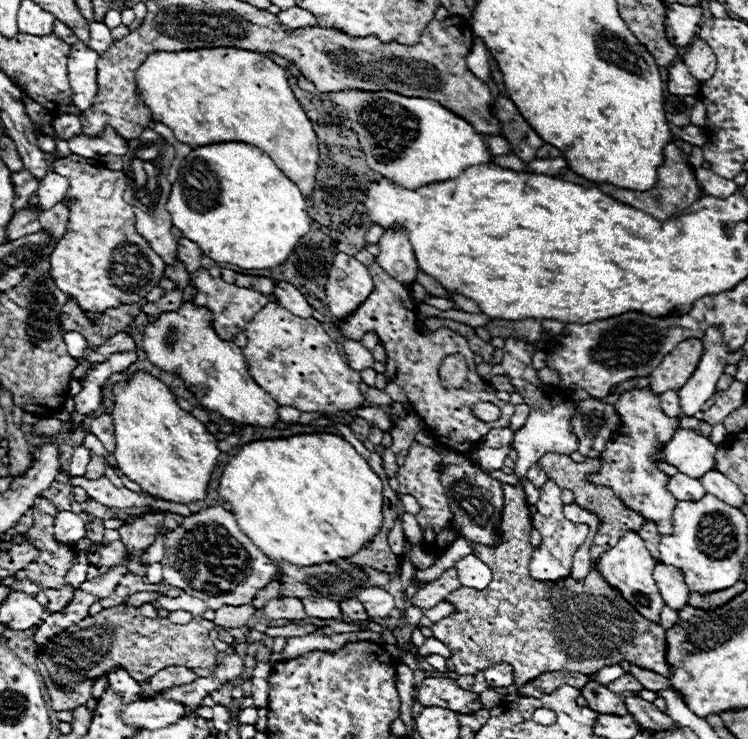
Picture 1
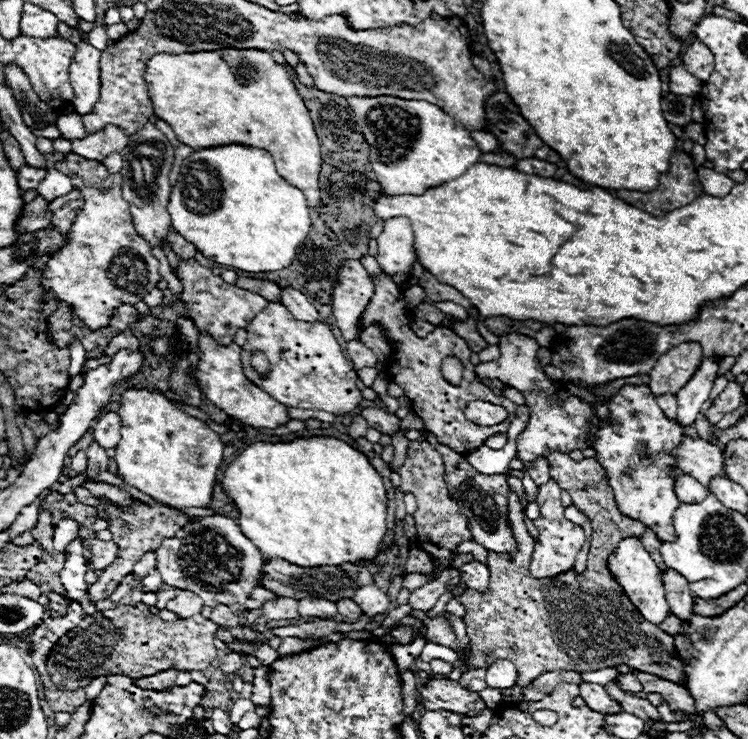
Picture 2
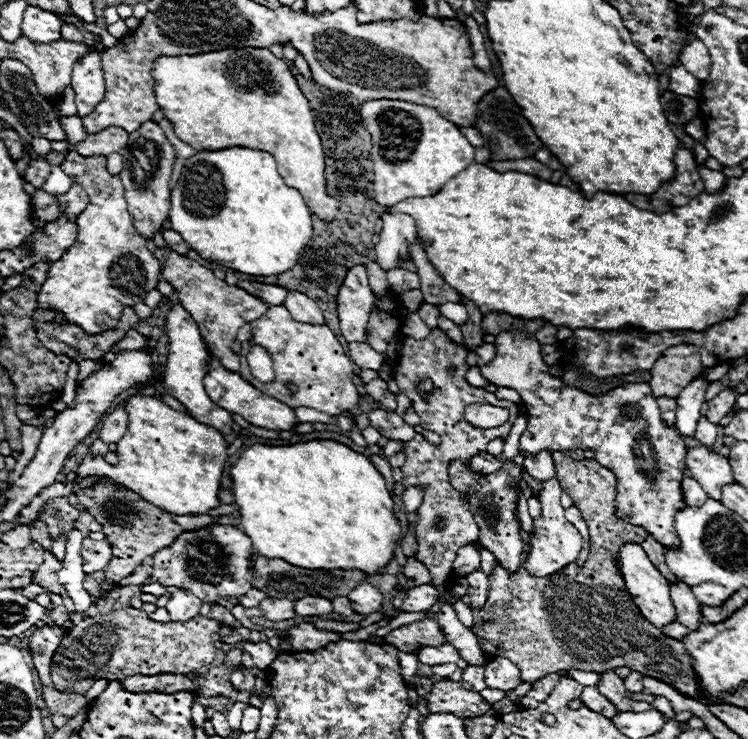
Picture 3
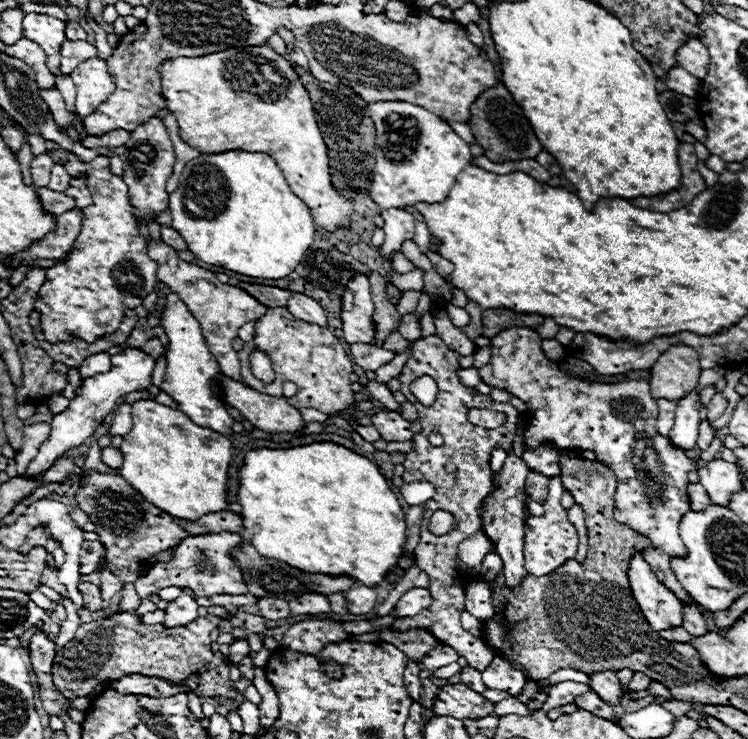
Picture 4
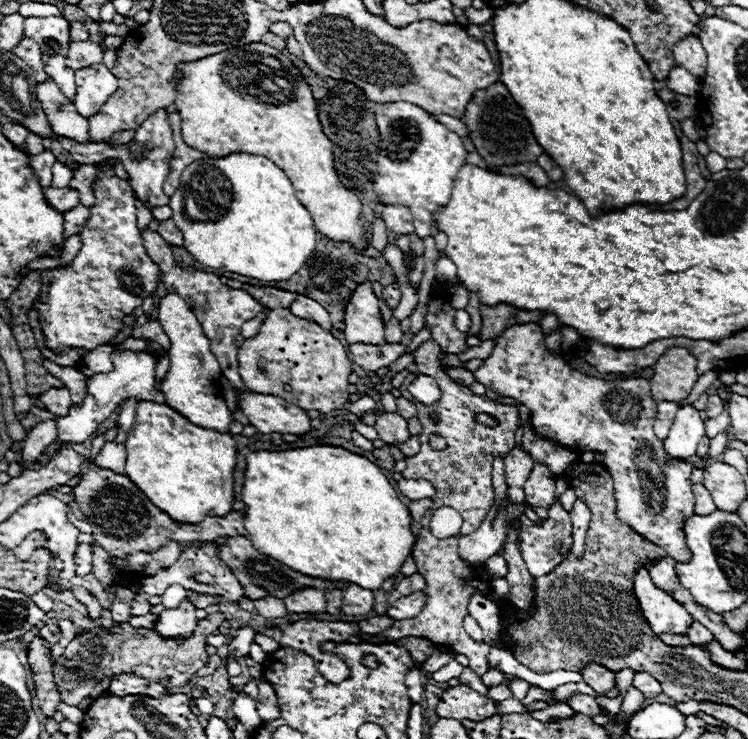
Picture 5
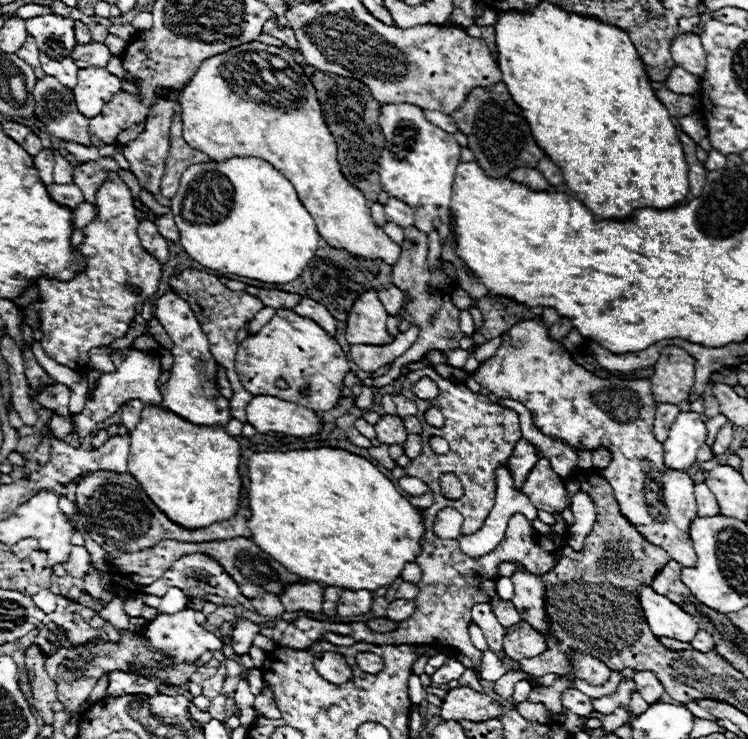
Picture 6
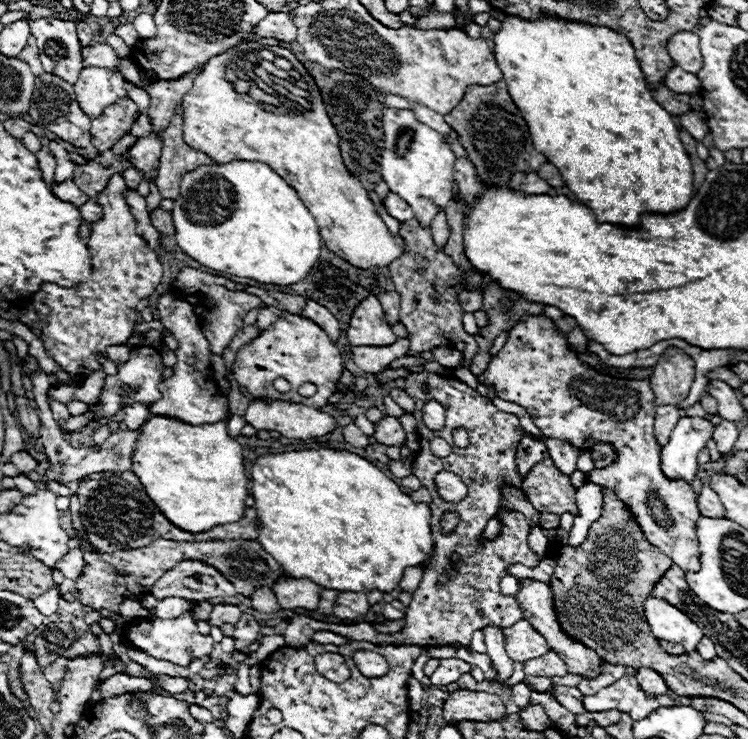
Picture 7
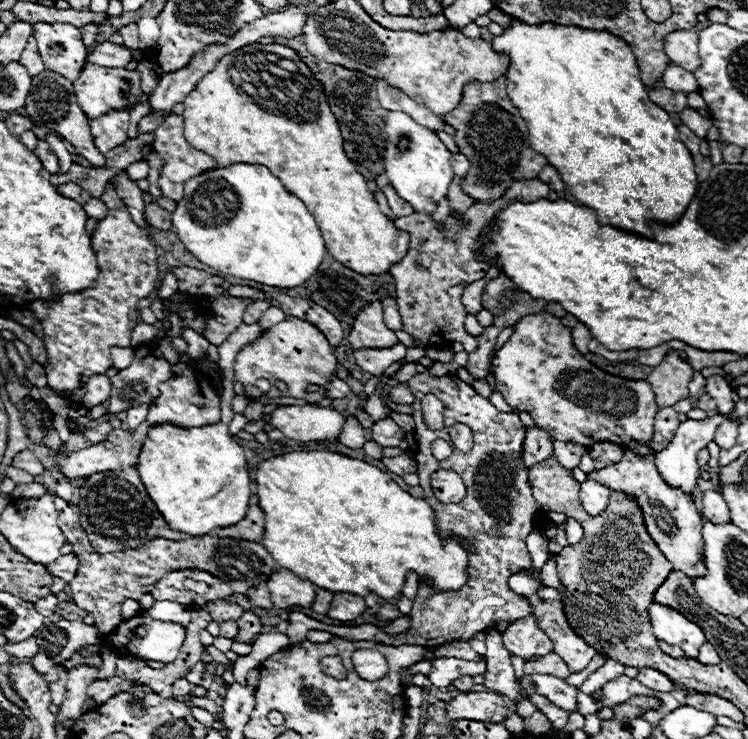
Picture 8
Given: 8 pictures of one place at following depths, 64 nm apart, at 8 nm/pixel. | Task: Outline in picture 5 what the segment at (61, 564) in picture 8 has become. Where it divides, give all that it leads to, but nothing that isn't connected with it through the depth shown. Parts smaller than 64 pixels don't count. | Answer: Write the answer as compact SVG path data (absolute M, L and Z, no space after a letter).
M80 544L76 548L76 574L86 576L92 572L92 544Z

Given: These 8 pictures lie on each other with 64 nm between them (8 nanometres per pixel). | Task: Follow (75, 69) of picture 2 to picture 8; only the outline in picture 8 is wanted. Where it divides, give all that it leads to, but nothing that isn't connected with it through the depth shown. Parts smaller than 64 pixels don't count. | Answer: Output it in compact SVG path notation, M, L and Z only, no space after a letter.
M88 64L82 68L80 78L74 82L74 92L78 96L80 108L86 112L86 116L98 118L104 112L112 108L124 108L124 106L136 106L138 96L142 94L140 90L140 74L138 72L128 72L124 68L100 68L96 64Z

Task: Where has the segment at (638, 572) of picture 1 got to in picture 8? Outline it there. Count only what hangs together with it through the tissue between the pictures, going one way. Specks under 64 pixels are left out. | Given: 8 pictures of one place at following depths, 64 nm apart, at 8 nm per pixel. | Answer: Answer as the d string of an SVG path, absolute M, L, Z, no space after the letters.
M650 602L648 616L658 640L680 646L688 658L698 658L698 650L706 642L706 636L698 624L690 622L674 608L658 602Z

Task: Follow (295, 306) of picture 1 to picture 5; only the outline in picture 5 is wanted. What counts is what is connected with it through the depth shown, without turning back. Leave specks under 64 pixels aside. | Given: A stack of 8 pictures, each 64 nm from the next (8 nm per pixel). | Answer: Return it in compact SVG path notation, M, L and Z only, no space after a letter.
M300 294L300 296L292 302L290 312L292 312L294 316L298 316L298 318L312 320L312 322L316 322L318 326L324 326L326 330L332 328L330 314L328 314L316 300L312 300L312 298L308 298L308 296L302 296L302 294Z

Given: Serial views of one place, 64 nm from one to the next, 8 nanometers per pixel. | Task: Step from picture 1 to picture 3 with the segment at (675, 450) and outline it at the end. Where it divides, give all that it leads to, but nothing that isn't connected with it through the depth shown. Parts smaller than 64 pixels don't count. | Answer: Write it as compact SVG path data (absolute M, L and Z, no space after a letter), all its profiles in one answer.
M694 446L686 452L686 468L690 474L702 484L702 488L708 492L708 496L720 500L720 488L724 484L732 484L732 468L728 460L720 454L716 454L712 448L706 446Z

